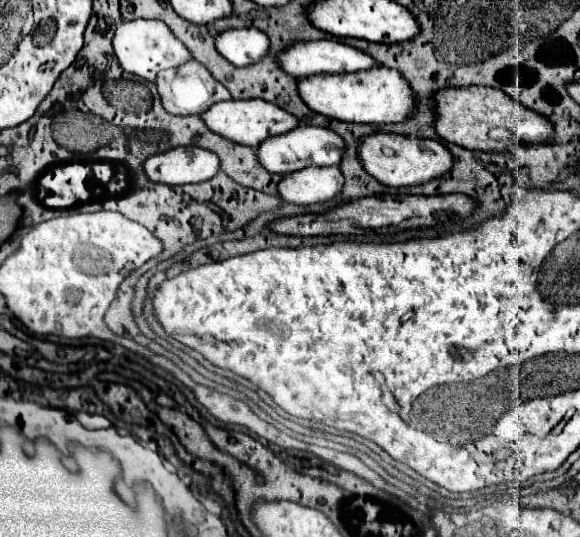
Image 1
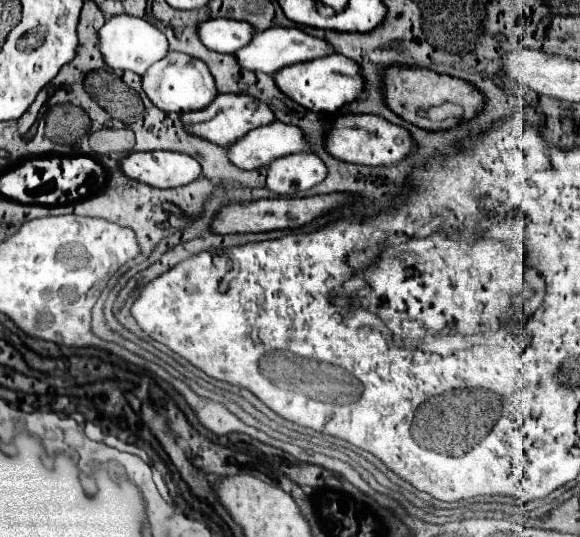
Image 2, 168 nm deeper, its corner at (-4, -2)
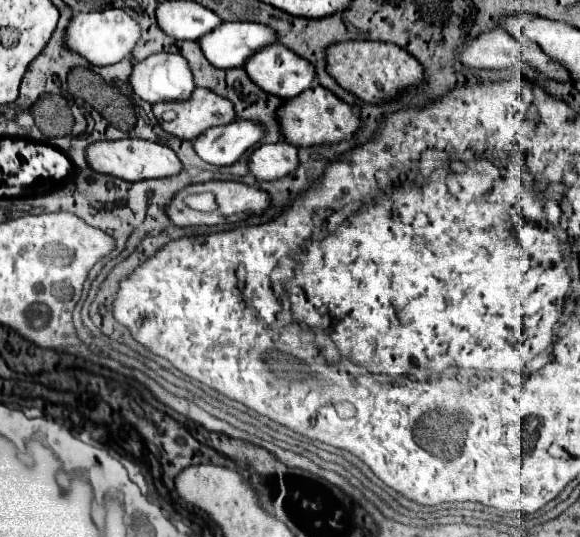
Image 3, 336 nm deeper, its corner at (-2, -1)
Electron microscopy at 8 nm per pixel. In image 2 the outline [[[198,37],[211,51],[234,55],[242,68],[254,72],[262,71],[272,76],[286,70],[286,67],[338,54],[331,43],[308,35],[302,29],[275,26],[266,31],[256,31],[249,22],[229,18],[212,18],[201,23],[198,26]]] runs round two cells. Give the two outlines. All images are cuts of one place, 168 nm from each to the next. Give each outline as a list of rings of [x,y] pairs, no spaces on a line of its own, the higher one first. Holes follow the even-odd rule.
[[[229,18],[208,19],[198,26],[198,37],[203,45],[216,53],[235,55],[251,43],[255,27],[249,22]]]
[[[273,27],[266,31],[256,31],[251,43],[248,43],[243,50],[235,54],[238,64],[249,71],[268,73],[269,75],[278,74],[286,67],[296,66],[299,63],[310,62],[320,58],[327,58],[328,55],[336,55],[338,52],[331,43],[323,39],[318,39],[302,31],[302,29]]]

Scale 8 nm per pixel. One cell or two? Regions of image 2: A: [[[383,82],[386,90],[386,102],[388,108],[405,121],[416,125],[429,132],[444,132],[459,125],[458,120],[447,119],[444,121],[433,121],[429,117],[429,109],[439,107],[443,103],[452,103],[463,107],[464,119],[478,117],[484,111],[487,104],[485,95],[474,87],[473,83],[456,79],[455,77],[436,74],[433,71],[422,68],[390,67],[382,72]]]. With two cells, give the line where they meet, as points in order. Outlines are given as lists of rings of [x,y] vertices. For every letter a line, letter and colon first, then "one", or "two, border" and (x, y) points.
A: one

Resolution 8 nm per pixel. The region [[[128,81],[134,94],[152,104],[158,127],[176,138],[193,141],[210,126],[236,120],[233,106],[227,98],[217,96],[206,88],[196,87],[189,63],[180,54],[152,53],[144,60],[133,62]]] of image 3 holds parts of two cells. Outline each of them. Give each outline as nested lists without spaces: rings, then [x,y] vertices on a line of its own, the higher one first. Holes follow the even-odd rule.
[[[168,52],[152,53],[144,60],[133,62],[128,81],[134,94],[151,104],[189,98],[196,88],[189,63],[180,54]]]
[[[196,87],[189,98],[157,102],[152,104],[151,108],[153,108],[153,115],[158,127],[176,138],[190,141],[193,141],[198,134],[201,134],[201,131],[205,131],[210,126],[219,126],[236,120],[233,106],[230,105],[229,100],[217,96],[203,87]]]

